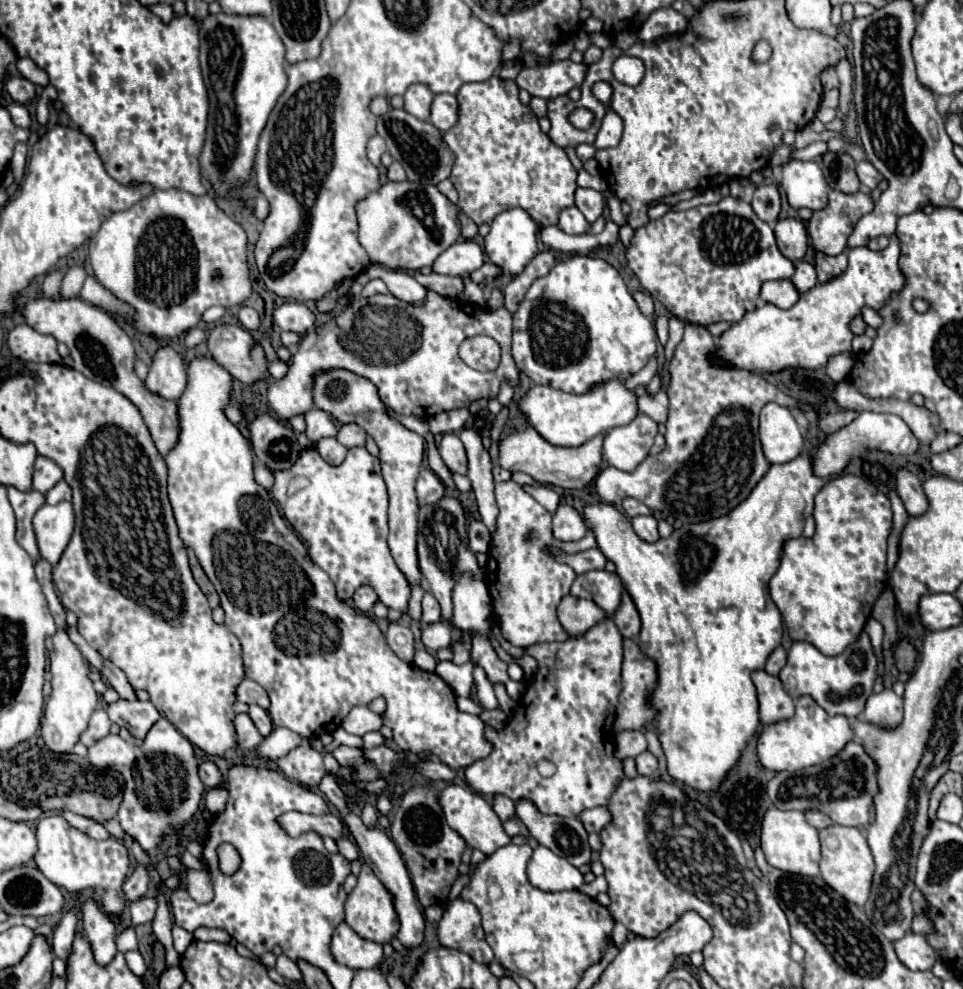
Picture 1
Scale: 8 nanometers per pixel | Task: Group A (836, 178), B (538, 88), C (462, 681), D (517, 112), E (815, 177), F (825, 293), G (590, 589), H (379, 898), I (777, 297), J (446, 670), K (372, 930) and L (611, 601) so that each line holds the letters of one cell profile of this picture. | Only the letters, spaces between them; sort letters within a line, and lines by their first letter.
A
B
C J
D
E
F
G L
H K
I

